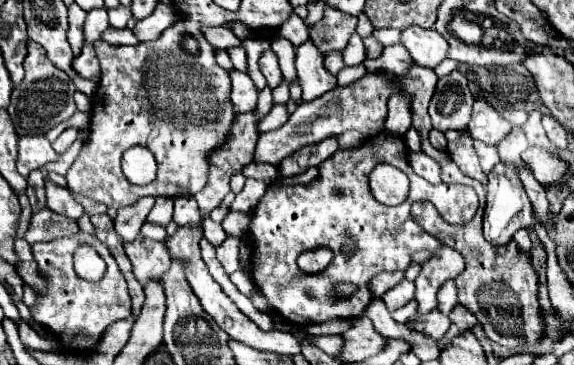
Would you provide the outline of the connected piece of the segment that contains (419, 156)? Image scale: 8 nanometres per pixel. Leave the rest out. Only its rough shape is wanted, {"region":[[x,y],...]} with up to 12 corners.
{"region":[[411,152],[409,164],[427,182],[441,184],[441,168],[423,152]]}

